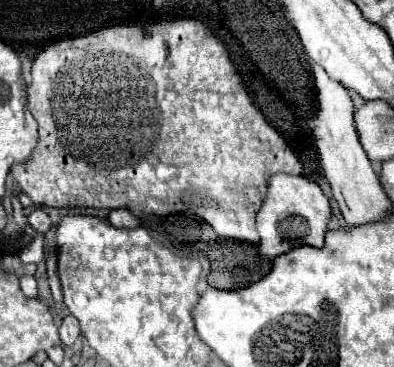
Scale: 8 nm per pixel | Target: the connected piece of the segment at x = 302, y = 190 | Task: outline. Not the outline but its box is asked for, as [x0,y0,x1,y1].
[256,174,330,258]

